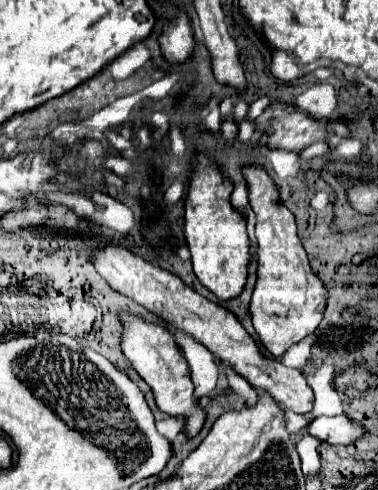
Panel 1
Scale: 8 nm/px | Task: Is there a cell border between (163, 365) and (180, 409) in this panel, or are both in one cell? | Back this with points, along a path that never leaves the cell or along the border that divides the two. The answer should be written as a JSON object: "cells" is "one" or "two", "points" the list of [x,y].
{"cells":"one","points":[[172,404]]}

